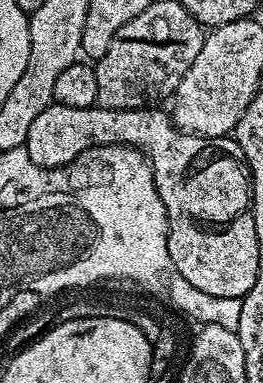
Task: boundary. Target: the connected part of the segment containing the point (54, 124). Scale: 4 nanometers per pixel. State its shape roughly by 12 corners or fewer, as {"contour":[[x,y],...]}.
{"contour":[[53,103],[30,125],[28,155],[64,167],[87,147],[143,149],[165,203],[190,183],[213,139],[165,112],[70,109]]}

